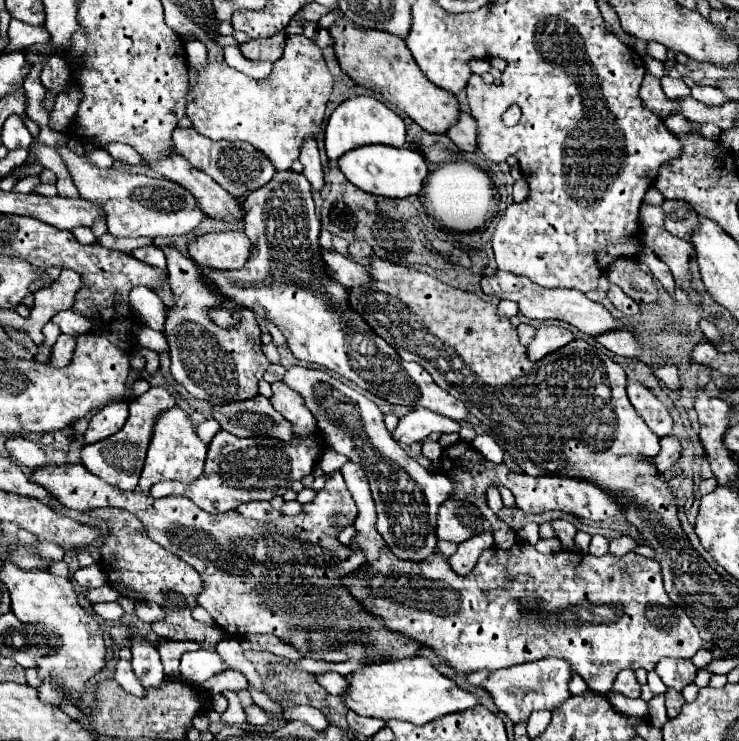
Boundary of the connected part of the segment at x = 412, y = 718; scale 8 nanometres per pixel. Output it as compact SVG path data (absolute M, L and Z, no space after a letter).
M412 657L404 661L382 661L368 667L360 667L348 677L350 689L344 697L348 709L376 719L400 719L414 725L426 725L428 721L440 719L450 713L460 713L472 707L478 707L480 701L476 695L458 687L452 679L442 675L436 665L426 657Z

